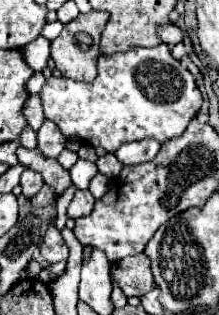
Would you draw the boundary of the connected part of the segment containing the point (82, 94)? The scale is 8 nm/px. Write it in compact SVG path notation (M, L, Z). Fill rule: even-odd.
M166 44L154 48L134 48L128 52L118 52L98 58L98 76L92 82L76 82L70 78L48 78L40 90L44 116L58 124L60 132L70 136L80 136L86 144L94 148L104 148L106 152L116 152L126 142L136 142L142 138L154 138L160 144L180 136L188 122L198 114L202 106L202 94L194 82L194 76L184 68L172 54Z

